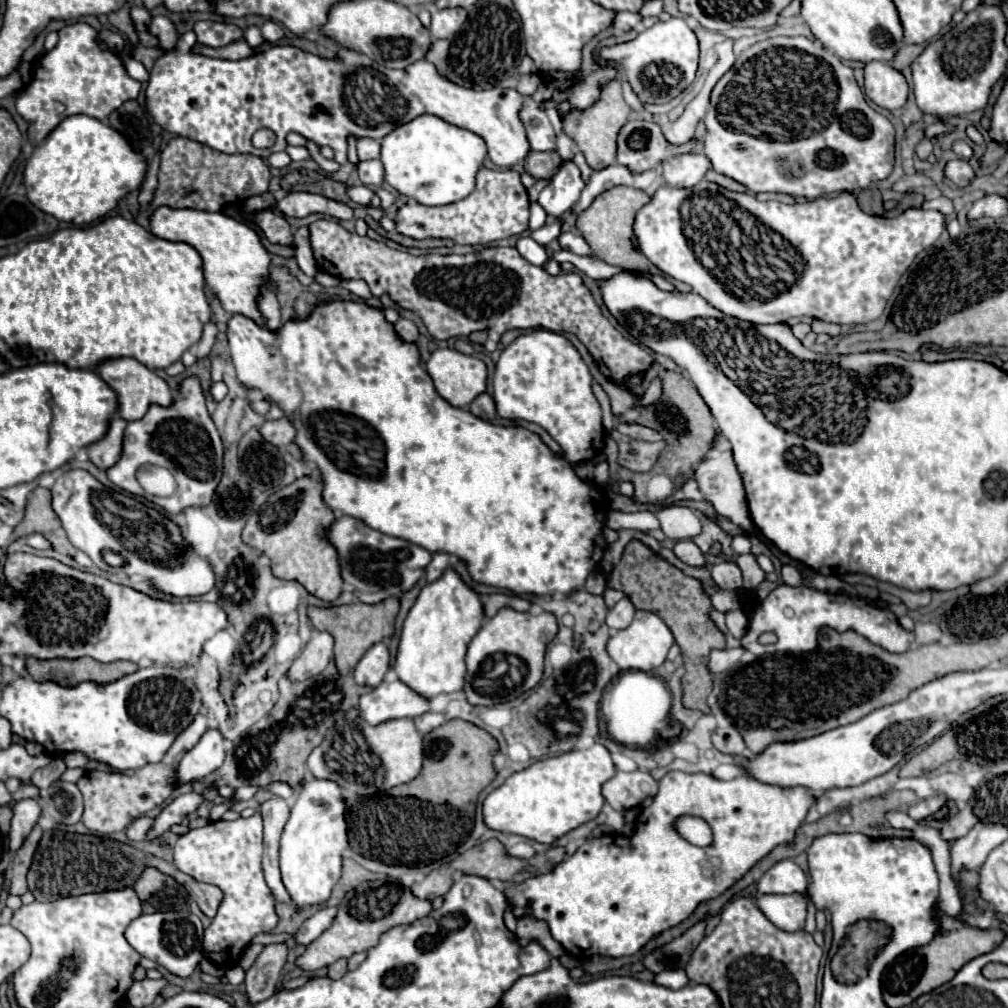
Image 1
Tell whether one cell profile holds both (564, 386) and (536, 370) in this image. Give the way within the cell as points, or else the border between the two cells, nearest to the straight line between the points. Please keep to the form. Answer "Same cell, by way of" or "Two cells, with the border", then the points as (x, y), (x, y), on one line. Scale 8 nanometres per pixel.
Same cell, by way of (539, 389)

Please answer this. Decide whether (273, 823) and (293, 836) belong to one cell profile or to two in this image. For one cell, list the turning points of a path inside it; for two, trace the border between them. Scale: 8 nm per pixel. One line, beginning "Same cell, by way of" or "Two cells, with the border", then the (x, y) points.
Two cells, with the border (291, 803), (290, 816), (280, 841), (279, 868), (283, 884), (286, 886), (293, 904)

